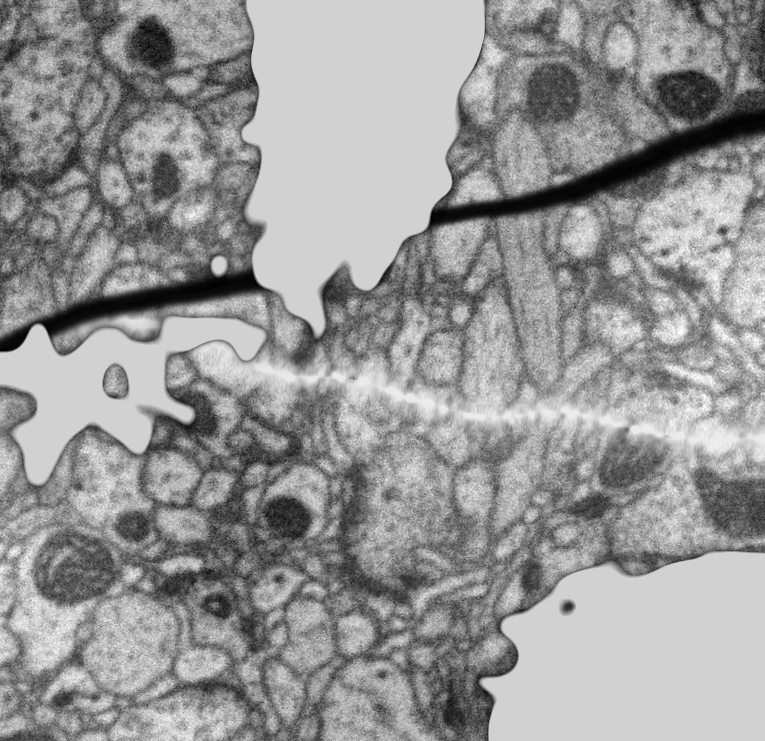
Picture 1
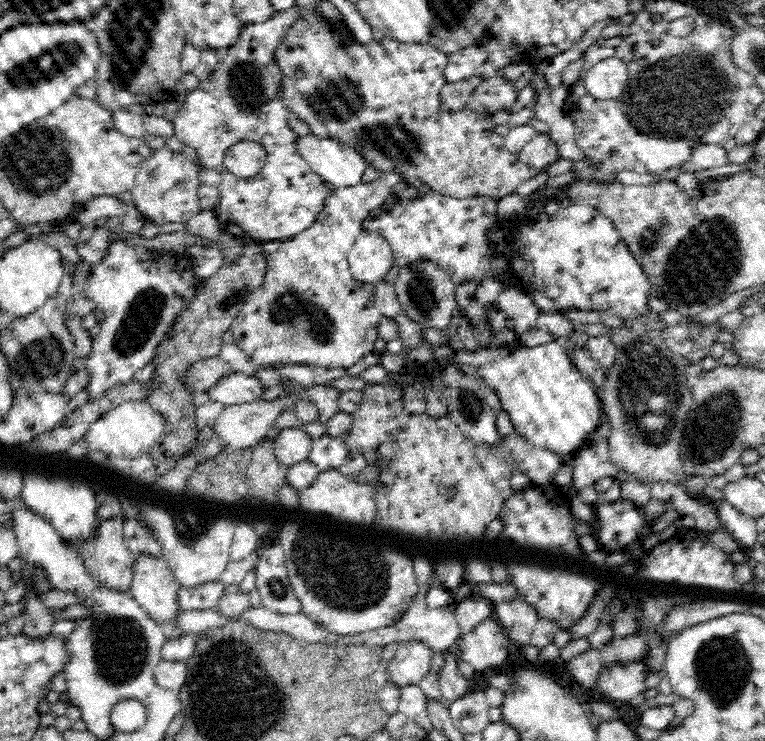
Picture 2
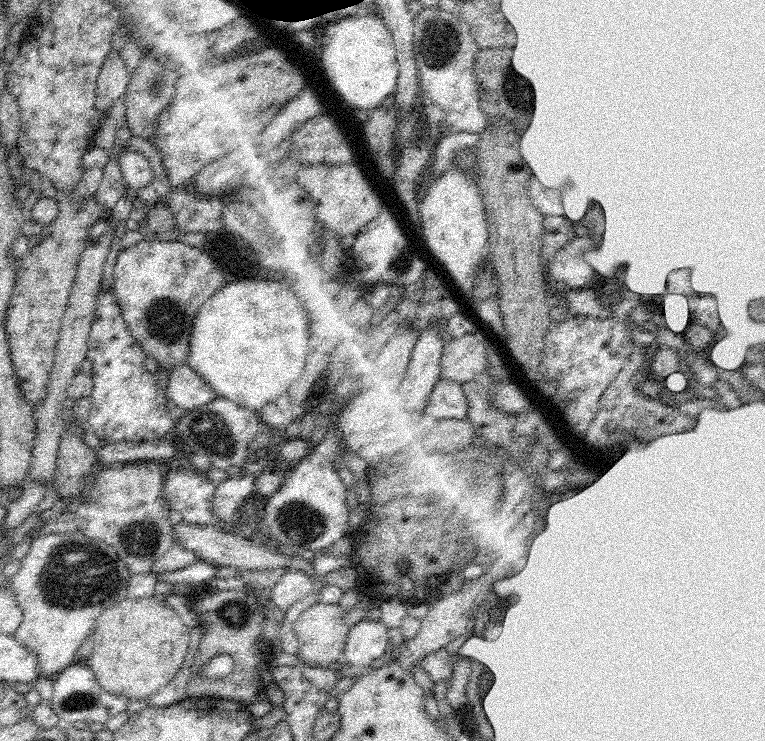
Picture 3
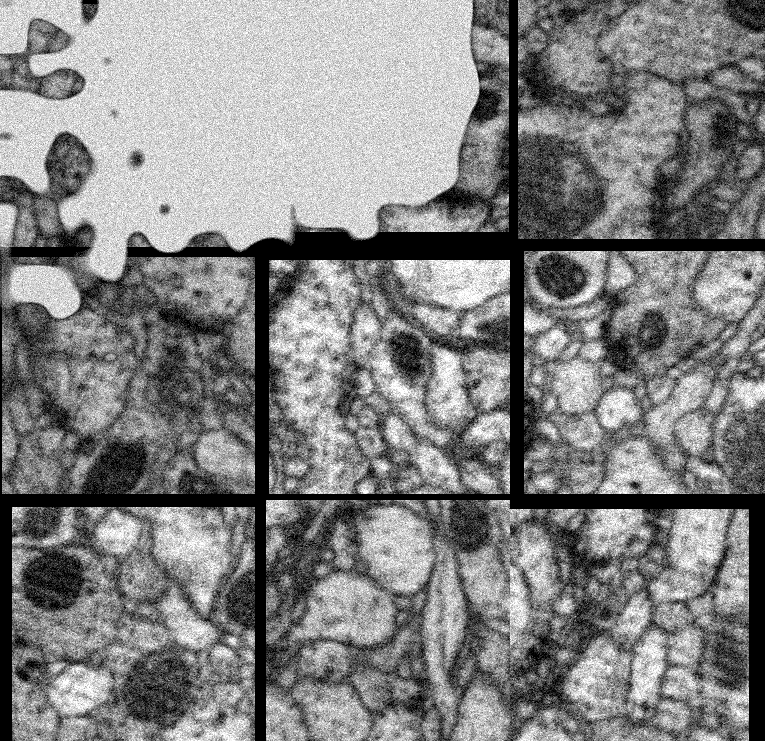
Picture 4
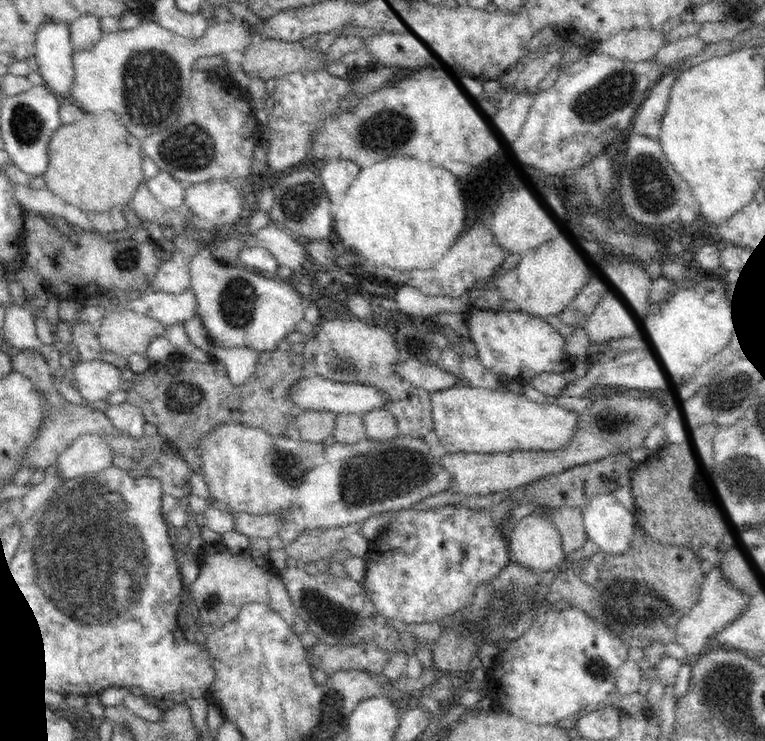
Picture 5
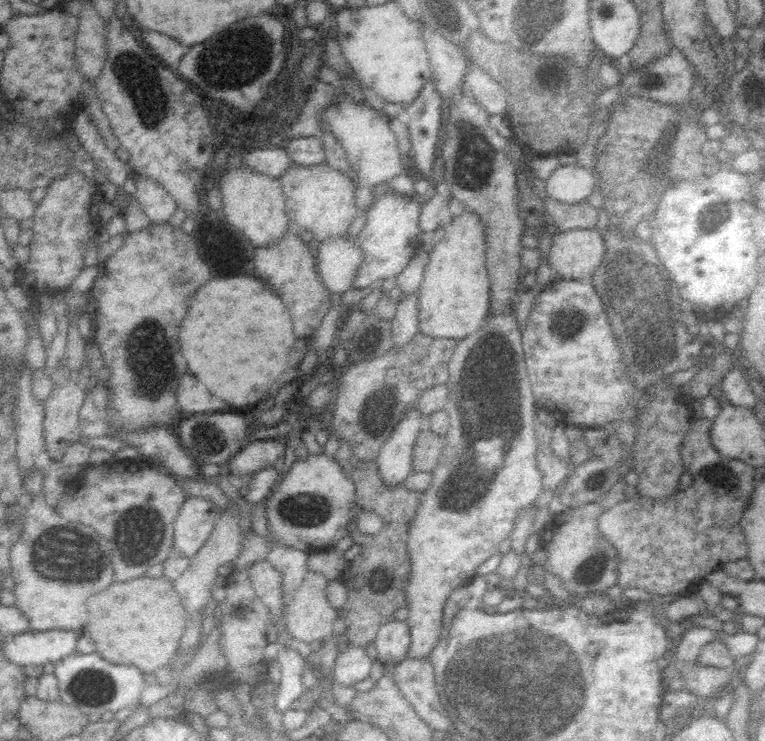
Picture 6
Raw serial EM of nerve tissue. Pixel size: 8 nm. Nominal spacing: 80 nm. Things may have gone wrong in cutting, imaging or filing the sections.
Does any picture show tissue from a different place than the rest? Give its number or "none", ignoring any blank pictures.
2

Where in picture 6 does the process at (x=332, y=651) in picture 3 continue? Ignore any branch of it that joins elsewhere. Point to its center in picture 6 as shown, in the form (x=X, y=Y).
(x=310, y=617)

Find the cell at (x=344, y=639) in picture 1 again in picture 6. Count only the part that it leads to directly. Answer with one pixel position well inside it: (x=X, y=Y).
(x=353, y=665)

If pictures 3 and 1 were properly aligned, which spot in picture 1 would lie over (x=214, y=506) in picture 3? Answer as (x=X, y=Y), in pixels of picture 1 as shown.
(x=205, y=495)

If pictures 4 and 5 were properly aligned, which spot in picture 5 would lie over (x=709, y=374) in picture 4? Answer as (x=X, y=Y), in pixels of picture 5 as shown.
(x=151, y=463)

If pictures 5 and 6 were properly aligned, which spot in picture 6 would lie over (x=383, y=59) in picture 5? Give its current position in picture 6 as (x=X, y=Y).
(x=78, y=330)

